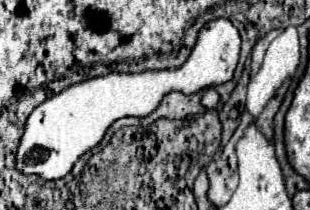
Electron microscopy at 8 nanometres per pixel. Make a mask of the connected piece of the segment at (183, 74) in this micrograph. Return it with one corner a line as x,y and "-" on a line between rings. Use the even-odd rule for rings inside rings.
229,19
207,23
197,37
189,59
179,69
143,71
143,73
109,73
93,77
77,85
69,85
61,93
49,97
33,109
25,123
25,133
17,149
17,169
25,175
35,173
45,181
57,181
71,173
77,159
97,147
113,121
123,117
147,117
157,109
161,99
171,91
197,93
207,87
227,83
239,61
241,37

